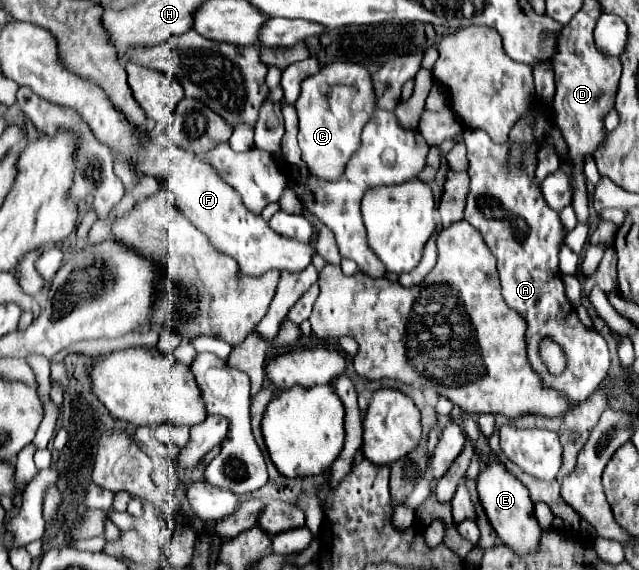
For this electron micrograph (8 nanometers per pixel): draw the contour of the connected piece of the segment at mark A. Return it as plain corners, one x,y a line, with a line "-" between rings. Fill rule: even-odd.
472,129
464,131
464,143
468,147
468,161
470,161
470,167
468,167
470,193
466,199
464,219
474,229
480,231
480,235
488,243
490,251
498,259
502,297
504,297
506,305
512,307
514,311
518,311
520,315
524,315
524,319
528,323
526,345
528,345
528,361
530,361
532,369
540,375
540,379
546,387
560,391
564,397
568,397
568,401
572,405
577,405
582,401
582,397
588,397
600,385
600,381
606,379
608,367
610,367
610,355
608,355
608,347
606,347
604,337
598,331
596,333
588,331
582,325
582,321
578,319
574,307
572,307
572,317
570,317
570,301
564,295
562,275
558,269
558,255
560,255
560,247
564,243
566,233
564,233
558,213
552,211
548,207
548,203
544,203
544,197
540,195
540,185
534,183
534,171
536,171
536,163
538,163
538,159
536,159
538,145
536,143
496,145
496,143
492,143
492,139
488,139
488,135
484,131
472,131
-
546,337
554,339
560,347
564,347
568,351
568,367
562,375
552,375
548,371
548,367
544,367
544,361
540,359
540,341

